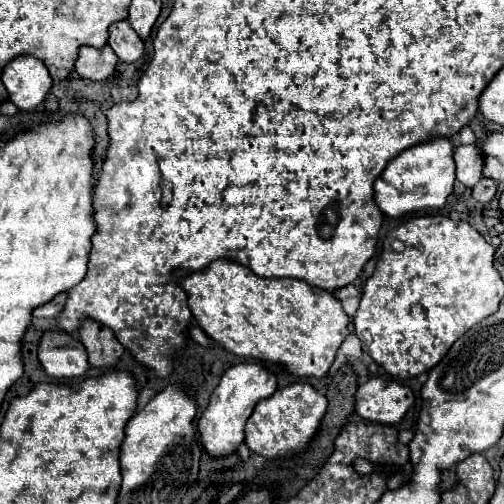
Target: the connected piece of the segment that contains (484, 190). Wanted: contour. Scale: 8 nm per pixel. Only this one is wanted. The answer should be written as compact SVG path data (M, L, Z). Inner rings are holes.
M480 179L472 189L472 197L476 201L480 201L482 205L490 203L494 199L494 195L496 195L496 183L492 179Z

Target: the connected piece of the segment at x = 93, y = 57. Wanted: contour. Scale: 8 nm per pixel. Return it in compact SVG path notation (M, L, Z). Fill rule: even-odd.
M106 45L102 49L96 47L80 47L80 57L76 61L76 71L80 77L90 81L104 81L116 69L116 53Z

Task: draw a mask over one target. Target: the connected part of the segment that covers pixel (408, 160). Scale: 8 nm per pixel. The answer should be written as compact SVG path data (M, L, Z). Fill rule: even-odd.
M448 137L432 139L394 157L374 183L376 203L388 217L398 217L416 209L442 207L454 185L454 145Z

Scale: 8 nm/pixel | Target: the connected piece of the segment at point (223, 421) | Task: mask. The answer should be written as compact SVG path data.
M258 362L240 363L230 367L220 379L218 387L214 389L208 407L198 421L198 431L204 451L216 459L232 455L238 449L238 445L244 441L244 425L252 415L254 405L260 399L270 397L274 391L276 391L276 377L268 369L258 365Z

